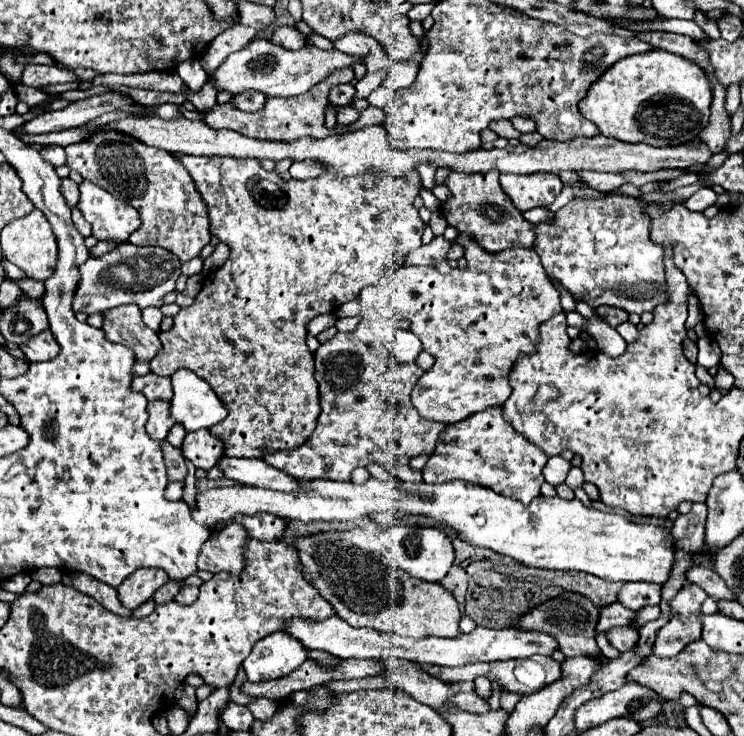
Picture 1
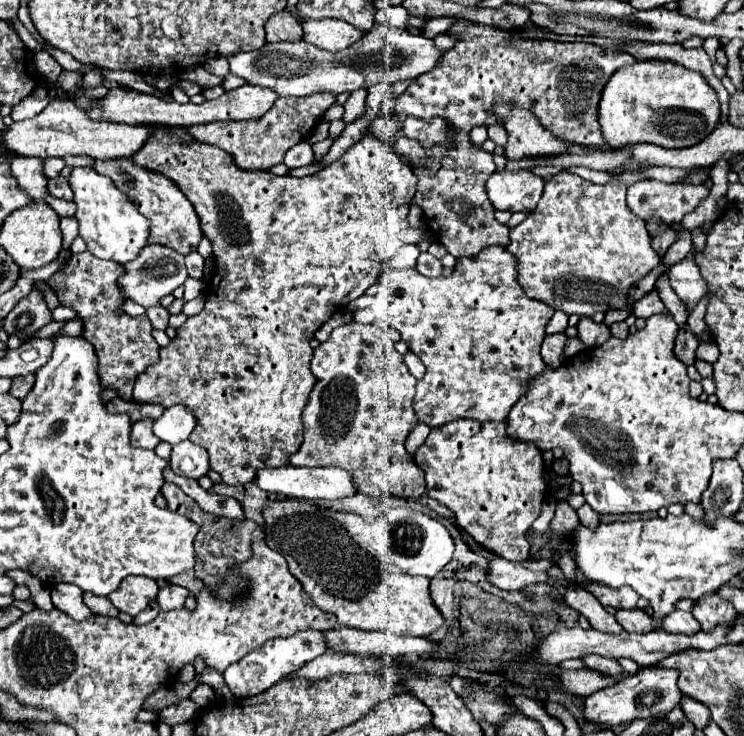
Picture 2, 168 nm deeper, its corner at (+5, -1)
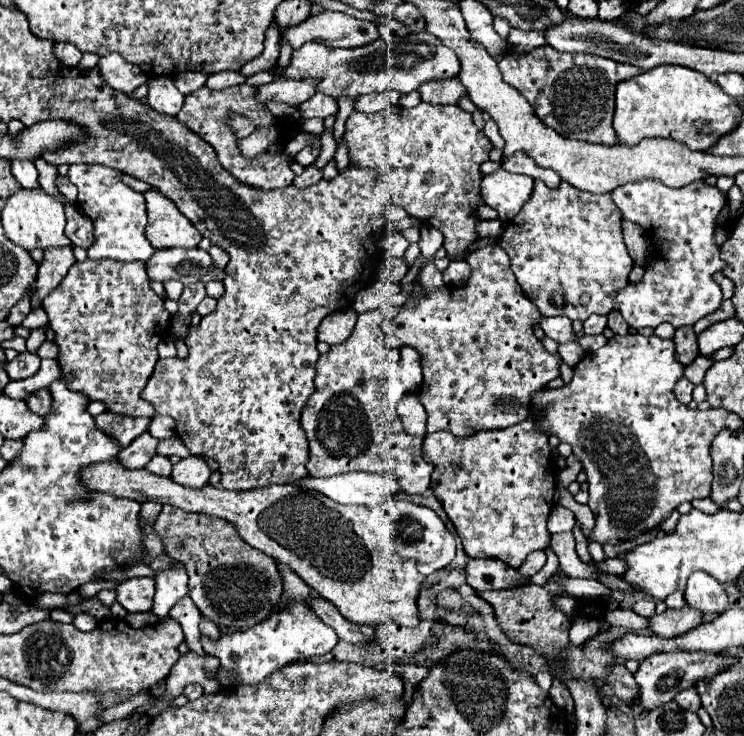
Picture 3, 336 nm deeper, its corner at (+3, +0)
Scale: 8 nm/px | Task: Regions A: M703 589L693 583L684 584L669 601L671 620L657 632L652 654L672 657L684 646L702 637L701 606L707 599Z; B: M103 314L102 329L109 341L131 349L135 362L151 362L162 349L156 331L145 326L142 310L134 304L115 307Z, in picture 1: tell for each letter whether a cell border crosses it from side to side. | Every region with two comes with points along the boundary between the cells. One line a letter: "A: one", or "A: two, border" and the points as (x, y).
A: two, border (672, 613), (697, 614), (701, 616)
B: one

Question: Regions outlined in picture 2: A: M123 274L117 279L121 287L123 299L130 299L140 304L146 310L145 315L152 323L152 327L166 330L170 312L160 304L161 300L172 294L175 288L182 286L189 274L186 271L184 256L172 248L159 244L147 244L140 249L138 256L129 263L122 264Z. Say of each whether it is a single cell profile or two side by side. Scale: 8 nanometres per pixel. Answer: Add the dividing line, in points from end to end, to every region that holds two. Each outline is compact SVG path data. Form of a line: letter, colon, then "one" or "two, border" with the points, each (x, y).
A: one

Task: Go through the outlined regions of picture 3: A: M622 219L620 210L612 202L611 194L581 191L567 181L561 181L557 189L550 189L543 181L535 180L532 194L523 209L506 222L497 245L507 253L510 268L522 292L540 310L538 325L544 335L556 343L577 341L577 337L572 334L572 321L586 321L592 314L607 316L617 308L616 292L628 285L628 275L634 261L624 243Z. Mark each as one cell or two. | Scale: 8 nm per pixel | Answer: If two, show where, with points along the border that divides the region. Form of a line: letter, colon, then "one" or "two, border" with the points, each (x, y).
A: two, border (541, 316), (565, 315), (571, 321)

